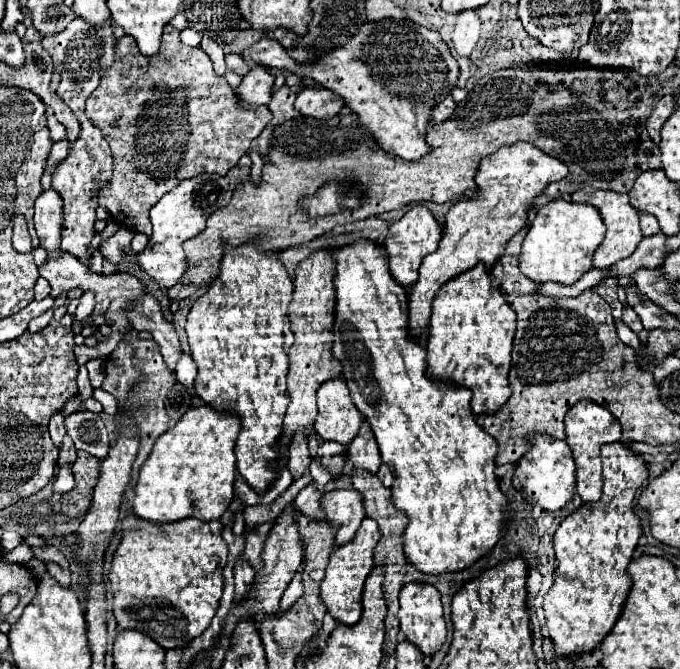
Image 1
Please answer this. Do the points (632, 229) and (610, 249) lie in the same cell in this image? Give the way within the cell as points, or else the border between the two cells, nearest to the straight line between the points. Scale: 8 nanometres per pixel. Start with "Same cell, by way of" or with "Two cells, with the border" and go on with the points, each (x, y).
Same cell, by way of (622, 238)

